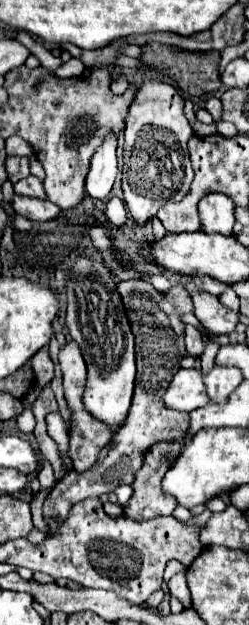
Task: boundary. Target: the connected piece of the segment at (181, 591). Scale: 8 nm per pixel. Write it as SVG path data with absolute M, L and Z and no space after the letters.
M187 570L175 574L175 576L169 580L169 590L171 590L171 596L179 598L185 608L191 608L191 598L189 598L189 588L187 588L187 580L185 580L185 572L187 572Z

